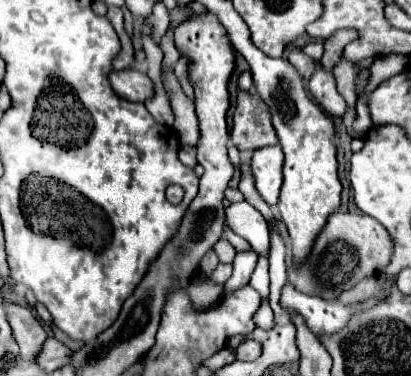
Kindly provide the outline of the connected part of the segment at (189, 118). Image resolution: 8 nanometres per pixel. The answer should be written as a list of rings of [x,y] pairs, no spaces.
[[[169,68],[165,72],[163,86],[167,90],[167,96],[169,96],[173,114],[175,114],[173,128],[177,132],[181,144],[197,146],[197,140],[199,140],[199,120],[197,120],[197,114],[195,114],[195,104],[183,94],[183,90],[181,90],[175,74],[173,74],[173,68]]]

